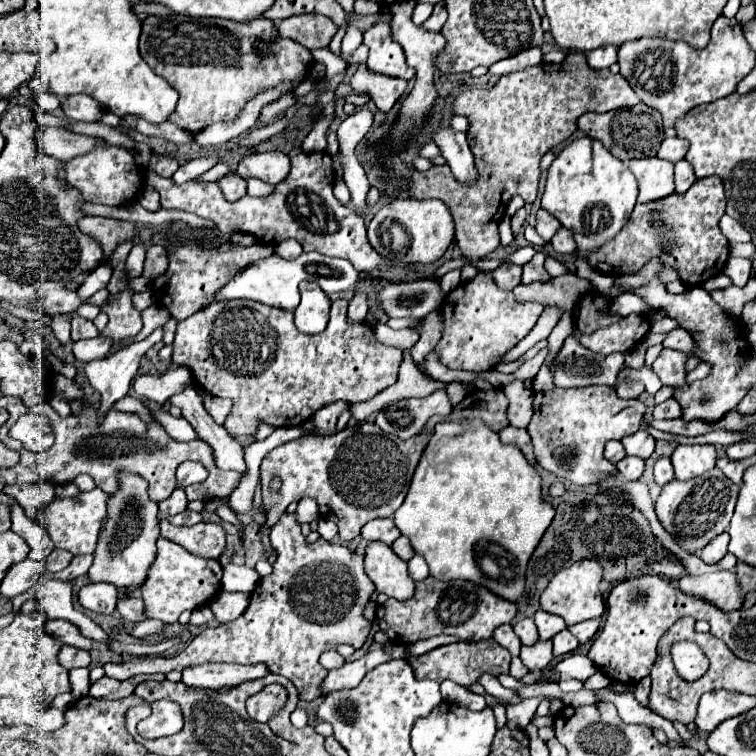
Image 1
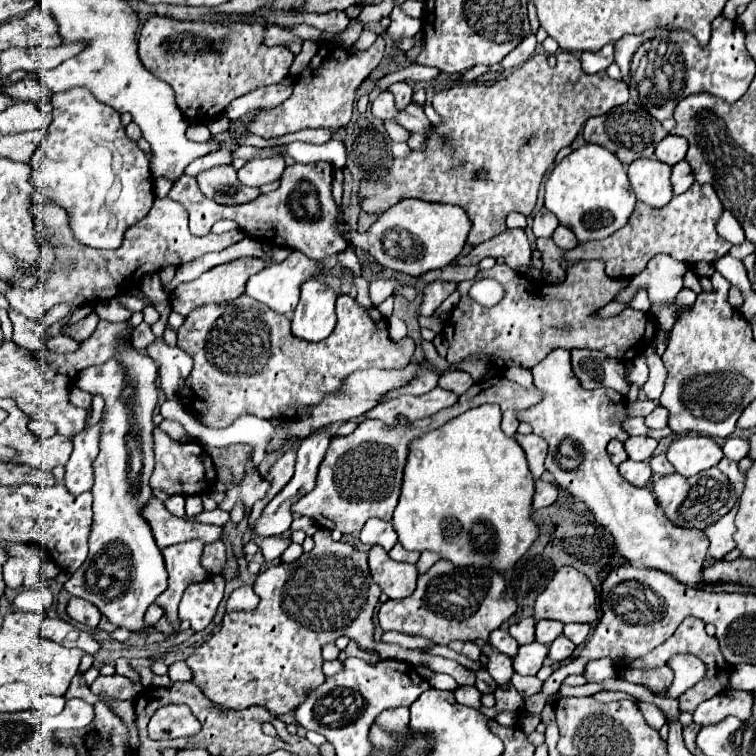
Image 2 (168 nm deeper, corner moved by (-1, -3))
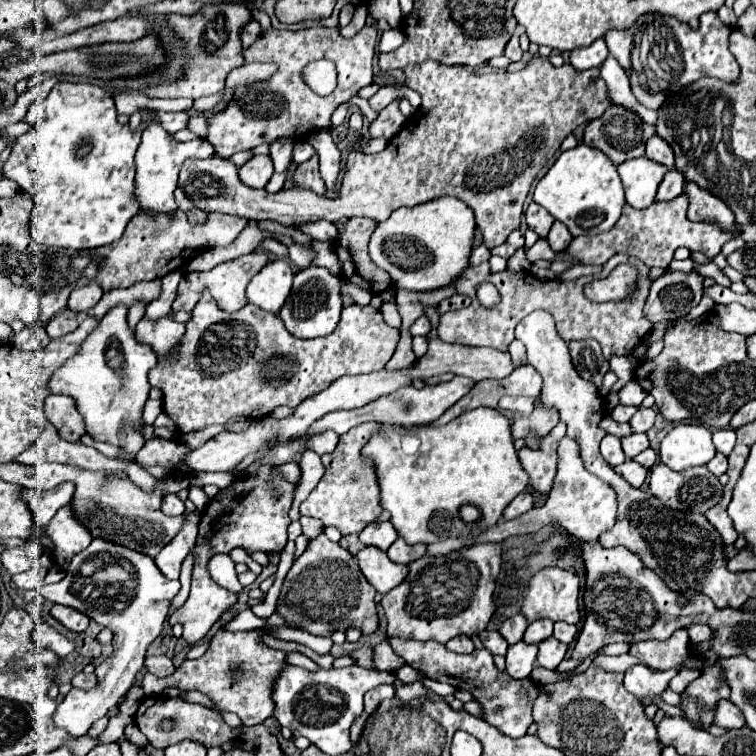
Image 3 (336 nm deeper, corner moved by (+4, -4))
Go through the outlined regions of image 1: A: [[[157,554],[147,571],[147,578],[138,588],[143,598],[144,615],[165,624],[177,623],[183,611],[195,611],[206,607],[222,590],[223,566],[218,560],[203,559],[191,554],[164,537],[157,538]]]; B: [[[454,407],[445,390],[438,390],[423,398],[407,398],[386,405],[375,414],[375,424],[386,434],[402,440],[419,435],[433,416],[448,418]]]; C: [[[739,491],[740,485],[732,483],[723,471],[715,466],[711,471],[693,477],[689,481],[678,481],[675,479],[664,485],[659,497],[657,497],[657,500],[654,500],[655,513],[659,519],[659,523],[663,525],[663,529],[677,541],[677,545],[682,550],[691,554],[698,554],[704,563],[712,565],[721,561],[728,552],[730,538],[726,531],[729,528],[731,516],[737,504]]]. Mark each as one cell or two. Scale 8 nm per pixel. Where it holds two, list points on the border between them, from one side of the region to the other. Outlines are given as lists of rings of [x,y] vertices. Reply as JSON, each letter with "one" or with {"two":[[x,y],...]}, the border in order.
{"A":"one","B":"one","C":{"two":[[725,532],[717,535],[697,553]]}}

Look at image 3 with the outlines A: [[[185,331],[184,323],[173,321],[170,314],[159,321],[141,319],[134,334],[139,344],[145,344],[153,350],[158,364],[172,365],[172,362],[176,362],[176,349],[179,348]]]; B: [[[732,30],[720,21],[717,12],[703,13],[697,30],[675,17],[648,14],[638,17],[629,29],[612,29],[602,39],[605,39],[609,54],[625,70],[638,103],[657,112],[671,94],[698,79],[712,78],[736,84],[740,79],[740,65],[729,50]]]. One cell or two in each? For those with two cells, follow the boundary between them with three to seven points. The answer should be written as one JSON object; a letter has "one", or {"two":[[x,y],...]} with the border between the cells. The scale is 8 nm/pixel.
{"A":"one","B":"one"}

